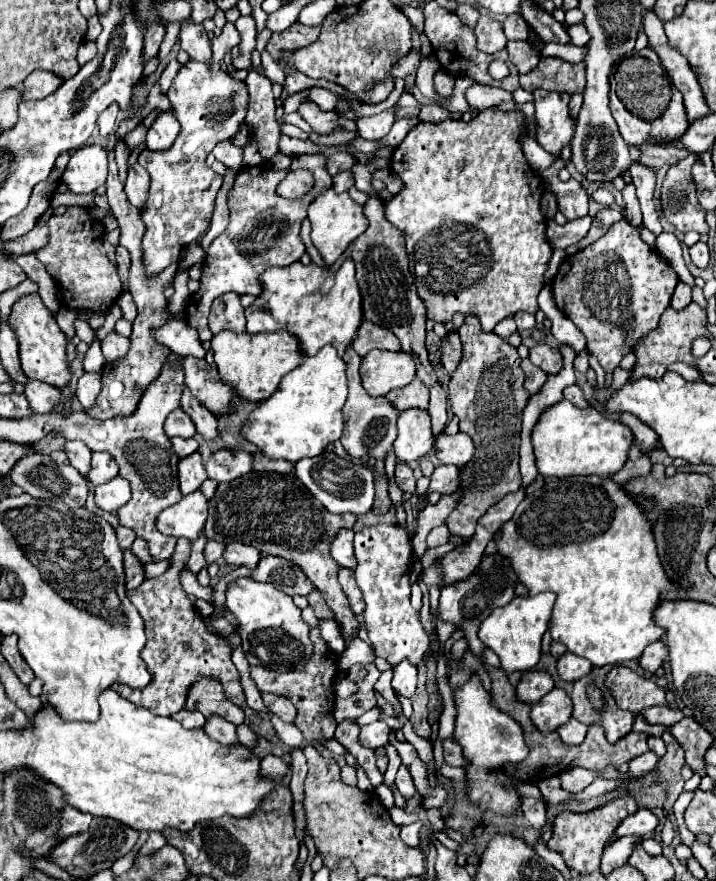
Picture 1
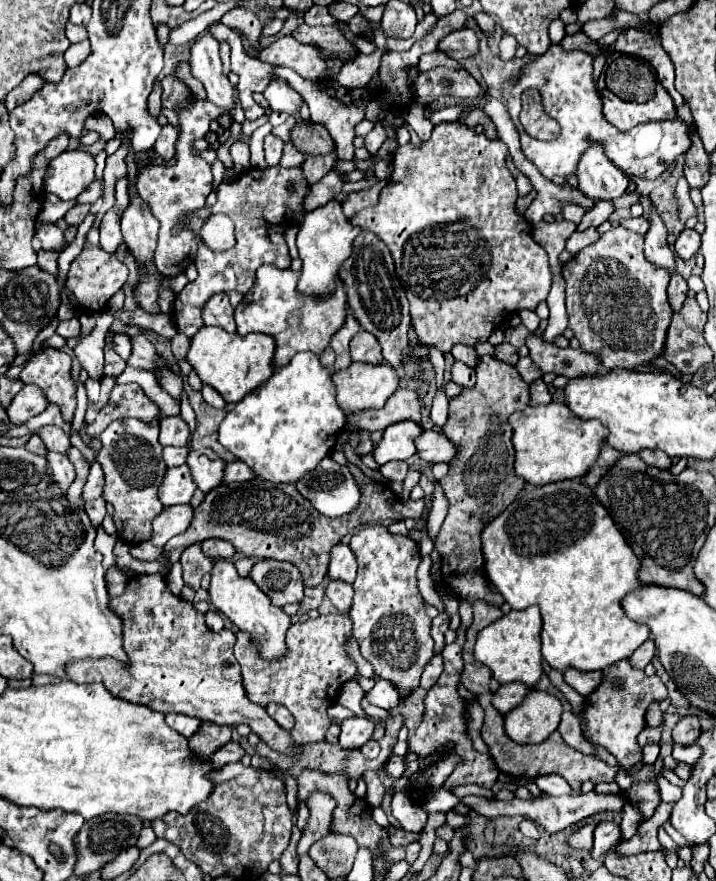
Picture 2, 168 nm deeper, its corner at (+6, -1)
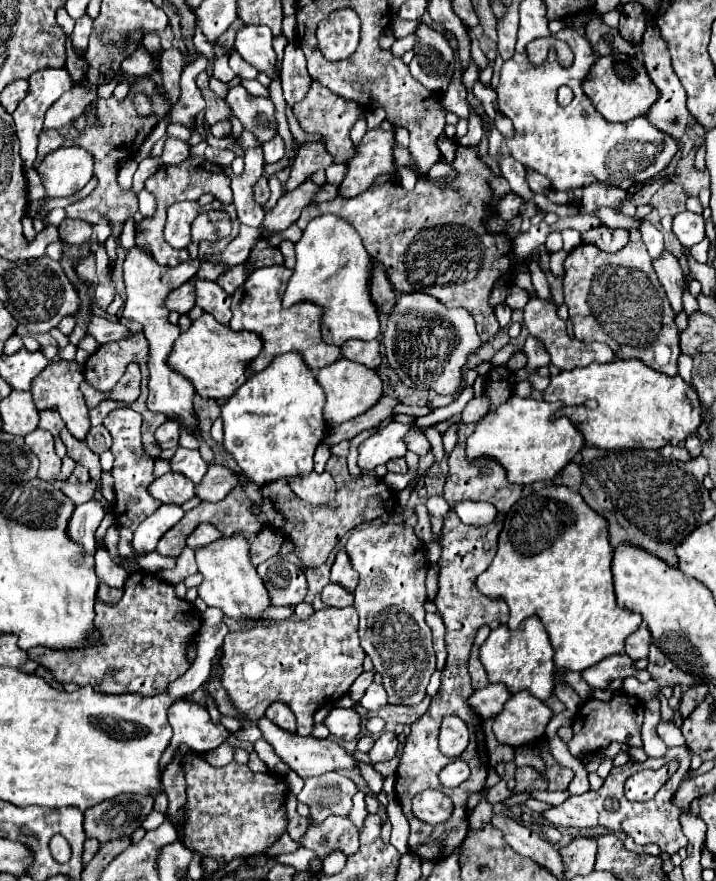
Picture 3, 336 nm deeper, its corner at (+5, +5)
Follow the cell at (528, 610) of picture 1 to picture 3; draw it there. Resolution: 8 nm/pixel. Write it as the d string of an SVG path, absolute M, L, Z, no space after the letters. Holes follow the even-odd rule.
M532 615L530 619L524 619L520 627L514 631L508 629L508 625L498 625L496 629L490 631L488 639L480 647L480 659L488 671L490 683L504 683L512 693L528 689L534 697L542 701L546 701L554 691L552 655L554 651L550 647L546 629L542 627L536 615Z

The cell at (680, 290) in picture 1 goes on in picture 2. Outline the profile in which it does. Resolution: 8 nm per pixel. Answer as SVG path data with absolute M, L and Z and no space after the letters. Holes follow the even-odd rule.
M673 273L667 293L669 293L669 305L671 305L671 309L673 309L673 311L681 309L683 301L687 299L687 283L685 283L685 279L683 279L681 275Z

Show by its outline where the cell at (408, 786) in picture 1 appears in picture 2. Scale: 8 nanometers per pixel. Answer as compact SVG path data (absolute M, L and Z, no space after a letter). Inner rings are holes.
M391 753L391 757L389 757L385 769L387 769L387 773L391 773L391 777L395 777L395 779L401 777L401 773L403 773L403 769L405 769L405 761L403 761L403 757Z

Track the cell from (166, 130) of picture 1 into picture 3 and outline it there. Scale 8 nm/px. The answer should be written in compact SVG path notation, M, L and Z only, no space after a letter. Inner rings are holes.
M168 135L164 141L164 151L162 151L162 161L164 165L178 165L184 159L188 159L190 151L188 151L188 143Z

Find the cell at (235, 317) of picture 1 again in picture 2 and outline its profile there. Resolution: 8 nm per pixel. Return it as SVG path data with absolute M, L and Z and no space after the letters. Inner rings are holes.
M217 293L205 301L201 309L201 317L205 325L215 325L221 327L229 333L235 333L235 321L233 321L233 307L229 303L227 293Z

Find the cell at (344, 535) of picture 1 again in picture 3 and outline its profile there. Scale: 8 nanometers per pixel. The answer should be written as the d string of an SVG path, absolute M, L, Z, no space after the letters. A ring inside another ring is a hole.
M344 549L336 553L336 561L332 565L330 579L332 579L332 583L340 583L348 591L354 591L354 587L358 583L358 573L354 571L354 567L348 559L348 553Z

